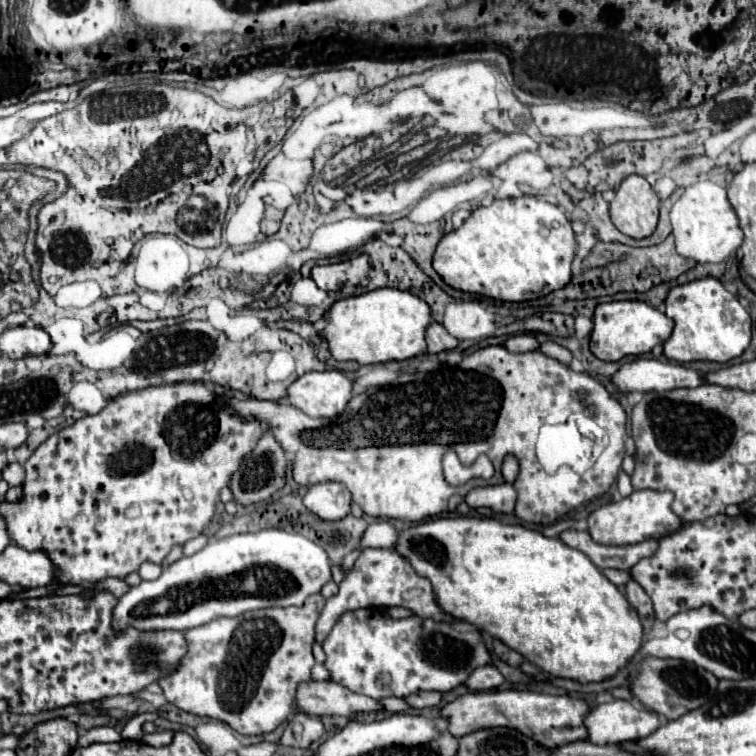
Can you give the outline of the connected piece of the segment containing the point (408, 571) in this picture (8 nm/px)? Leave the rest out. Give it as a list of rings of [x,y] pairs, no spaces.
[[[364,548],[356,558],[354,570],[339,584],[337,595],[329,598],[316,622],[316,642],[324,642],[336,620],[344,612],[358,610],[358,608],[388,608],[388,606],[402,606],[408,608],[412,614],[422,618],[450,618],[446,616],[438,604],[434,602],[432,586],[426,578],[418,576],[412,566],[392,550],[382,548]]]

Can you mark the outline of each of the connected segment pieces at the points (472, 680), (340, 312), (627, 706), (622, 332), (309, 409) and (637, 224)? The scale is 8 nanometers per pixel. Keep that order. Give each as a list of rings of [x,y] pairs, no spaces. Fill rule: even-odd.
[[[486,664],[476,668],[470,678],[466,680],[466,686],[470,690],[494,690],[498,686],[504,684],[504,676],[498,672],[498,668],[494,664]]]
[[[378,288],[360,296],[344,298],[334,302],[326,312],[326,326],[320,332],[320,336],[328,342],[328,350],[336,360],[356,360],[358,364],[378,364],[378,362],[390,362],[390,360],[406,360],[414,358],[418,354],[426,352],[426,340],[424,330],[432,322],[430,308],[420,300],[418,296],[412,296],[410,292],[398,290],[398,288]]]
[[[612,700],[596,704],[584,720],[590,742],[622,744],[626,740],[640,740],[660,728],[662,720],[654,710],[638,710],[628,700]]]
[[[640,300],[606,302],[596,306],[594,330],[590,334],[590,350],[600,360],[622,360],[624,356],[646,354],[654,346],[664,344],[670,338],[672,330],[674,330],[674,322],[646,302]]]
[[[340,370],[308,372],[288,388],[288,400],[292,402],[292,406],[296,406],[312,418],[336,418],[346,410],[346,404],[352,398],[352,384],[354,380]]]
[[[632,174],[618,186],[616,198],[610,202],[610,216],[612,216],[614,226],[622,234],[632,236],[632,238],[648,238],[656,230],[656,224],[658,224],[658,204],[660,204],[660,198],[656,196],[648,180]]]

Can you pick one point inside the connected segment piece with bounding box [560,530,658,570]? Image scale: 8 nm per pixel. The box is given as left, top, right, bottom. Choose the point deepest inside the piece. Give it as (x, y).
(620, 557)

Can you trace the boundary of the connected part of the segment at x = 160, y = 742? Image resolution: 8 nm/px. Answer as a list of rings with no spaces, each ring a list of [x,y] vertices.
[[[166,730],[166,732],[146,734],[146,736],[142,738],[142,742],[144,742],[144,744],[148,744],[148,746],[166,746],[166,744],[170,744],[170,742],[172,742],[172,738],[174,738],[174,732]]]

